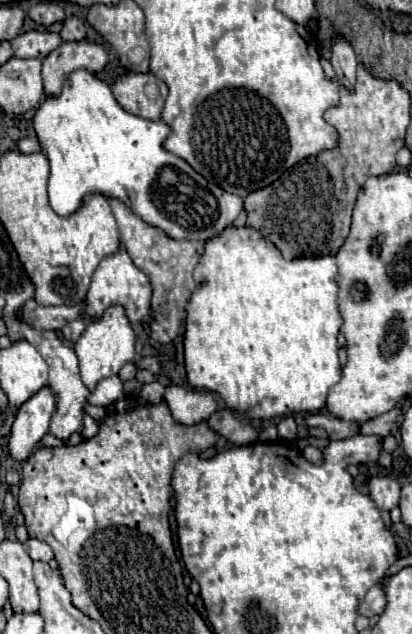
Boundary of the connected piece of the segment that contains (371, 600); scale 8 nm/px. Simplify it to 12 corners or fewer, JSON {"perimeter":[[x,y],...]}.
{"perimeter":[[377,584],[359,604],[359,614],[373,618],[385,608],[385,594]]}

